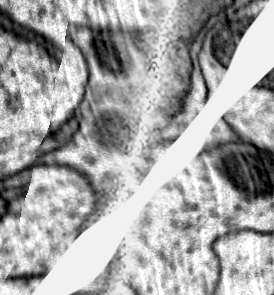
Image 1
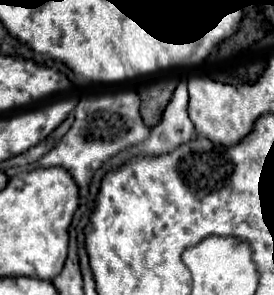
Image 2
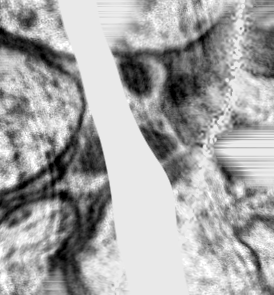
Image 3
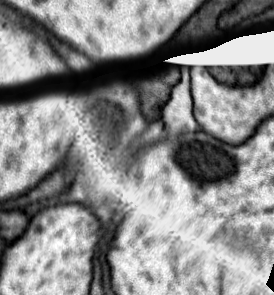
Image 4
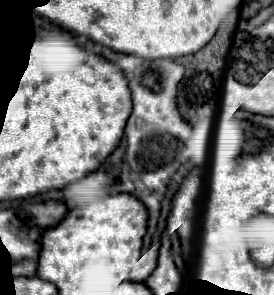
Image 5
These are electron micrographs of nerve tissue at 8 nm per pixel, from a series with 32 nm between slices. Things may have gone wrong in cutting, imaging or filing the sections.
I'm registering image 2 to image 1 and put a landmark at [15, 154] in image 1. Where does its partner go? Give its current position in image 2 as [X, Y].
[21, 133]

